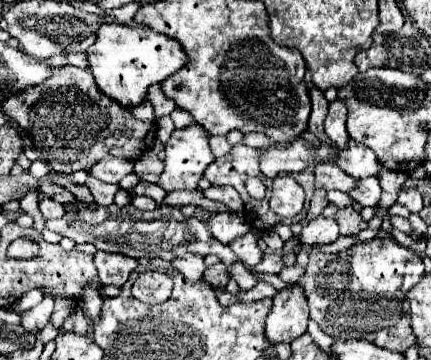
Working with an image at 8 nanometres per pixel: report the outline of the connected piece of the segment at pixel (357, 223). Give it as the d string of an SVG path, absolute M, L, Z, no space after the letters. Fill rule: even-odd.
M328 203L322 211L324 217L334 217L340 225L340 235L356 235L358 231L366 229L364 219L354 207L338 207L334 203Z

